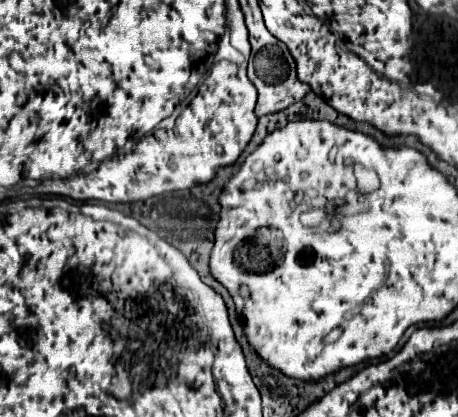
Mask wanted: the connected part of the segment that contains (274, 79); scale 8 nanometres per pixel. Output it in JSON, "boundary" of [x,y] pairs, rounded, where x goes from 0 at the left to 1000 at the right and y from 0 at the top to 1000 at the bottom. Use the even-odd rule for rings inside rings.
{"boundary":[[[607,125],[594,139],[546,144],[541,187],[563,216],[559,278],[611,269],[633,249],[659,240],[664,225],[677,216],[672,201],[659,201],[646,187],[642,144],[611,139]]]}

